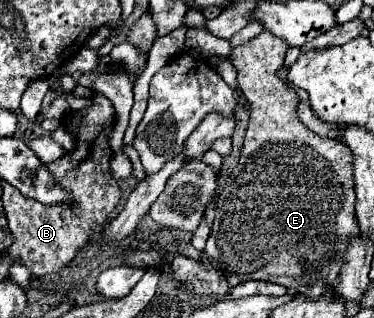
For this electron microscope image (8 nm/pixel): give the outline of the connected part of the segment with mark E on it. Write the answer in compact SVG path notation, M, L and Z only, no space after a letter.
M262 32L256 38L252 38L248 44L236 46L232 48L232 64L238 70L238 86L244 92L246 100L252 104L252 114L250 114L250 122L248 122L248 130L246 130L246 138L244 138L244 150L240 152L240 160L236 164L236 168L228 174L226 186L220 188L218 198L216 198L216 218L212 224L212 232L210 238L206 242L204 252L218 262L218 268L224 272L224 276L228 276L228 282L232 286L238 286L242 282L250 282L250 280L266 280L266 282L274 282L280 284L284 288L288 288L290 292L304 292L312 298L322 294L322 288L330 284L330 288L336 288L338 284L338 272L344 264L344 248L348 248L348 240L352 240L352 232L356 232L358 222L354 218L354 180L352 180L352 154L350 148L346 144L336 144L336 140L320 140L314 132L310 132L296 116L296 104L298 104L298 96L294 92L292 86L286 86L280 78L278 78L278 68L282 68L282 62L288 50L288 44L284 44L284 40L278 40L278 36L272 36L270 32Z

